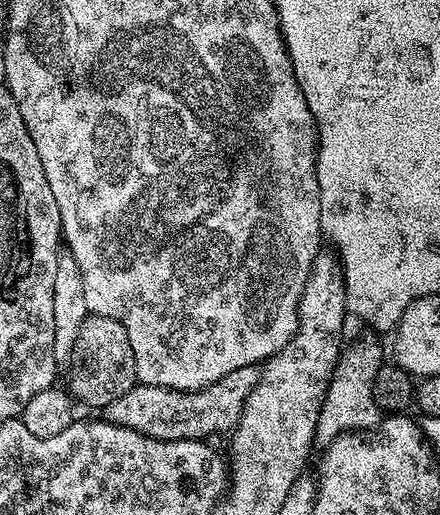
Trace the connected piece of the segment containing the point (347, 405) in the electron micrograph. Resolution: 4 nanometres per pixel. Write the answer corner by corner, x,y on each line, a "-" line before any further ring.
360,339
343,348
340,360
328,382
328,392
318,417
315,446
323,449
329,447
340,435
347,431
371,431
380,424
382,412
374,401
374,377
378,377
378,369
384,366
384,351
372,339

